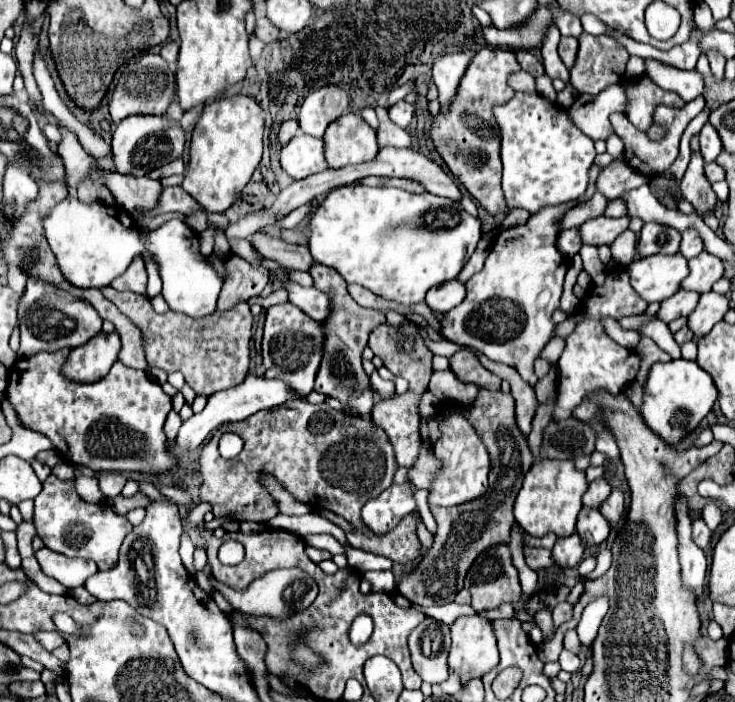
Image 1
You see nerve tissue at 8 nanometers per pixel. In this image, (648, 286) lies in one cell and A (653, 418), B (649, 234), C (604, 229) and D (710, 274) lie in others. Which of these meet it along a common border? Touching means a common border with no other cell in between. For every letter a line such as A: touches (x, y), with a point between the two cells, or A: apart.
A: apart
B: touches (659, 253)
C: apart
D: touches (687, 274)

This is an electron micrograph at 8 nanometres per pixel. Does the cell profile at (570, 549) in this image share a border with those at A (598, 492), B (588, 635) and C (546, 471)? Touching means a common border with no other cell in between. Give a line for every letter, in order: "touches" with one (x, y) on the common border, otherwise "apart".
A: apart
B: apart
C: touches (566, 536)

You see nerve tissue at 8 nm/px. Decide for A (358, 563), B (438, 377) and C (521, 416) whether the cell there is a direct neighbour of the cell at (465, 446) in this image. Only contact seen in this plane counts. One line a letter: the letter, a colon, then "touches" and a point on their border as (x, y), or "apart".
A: apart
B: touches (453, 405)
C: apart

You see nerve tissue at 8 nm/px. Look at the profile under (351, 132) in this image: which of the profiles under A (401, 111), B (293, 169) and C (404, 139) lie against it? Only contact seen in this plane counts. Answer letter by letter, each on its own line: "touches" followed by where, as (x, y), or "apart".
A: apart
B: touches (324, 153)
C: touches (376, 139)

